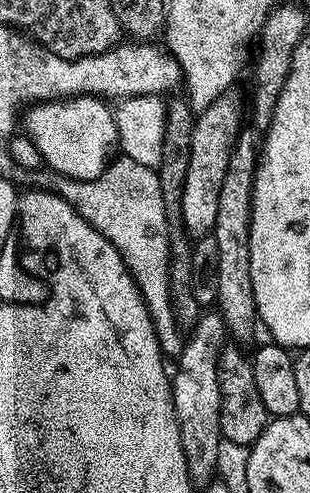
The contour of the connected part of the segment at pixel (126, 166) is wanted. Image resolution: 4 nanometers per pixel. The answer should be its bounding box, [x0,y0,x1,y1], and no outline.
[57,156,184,355]

